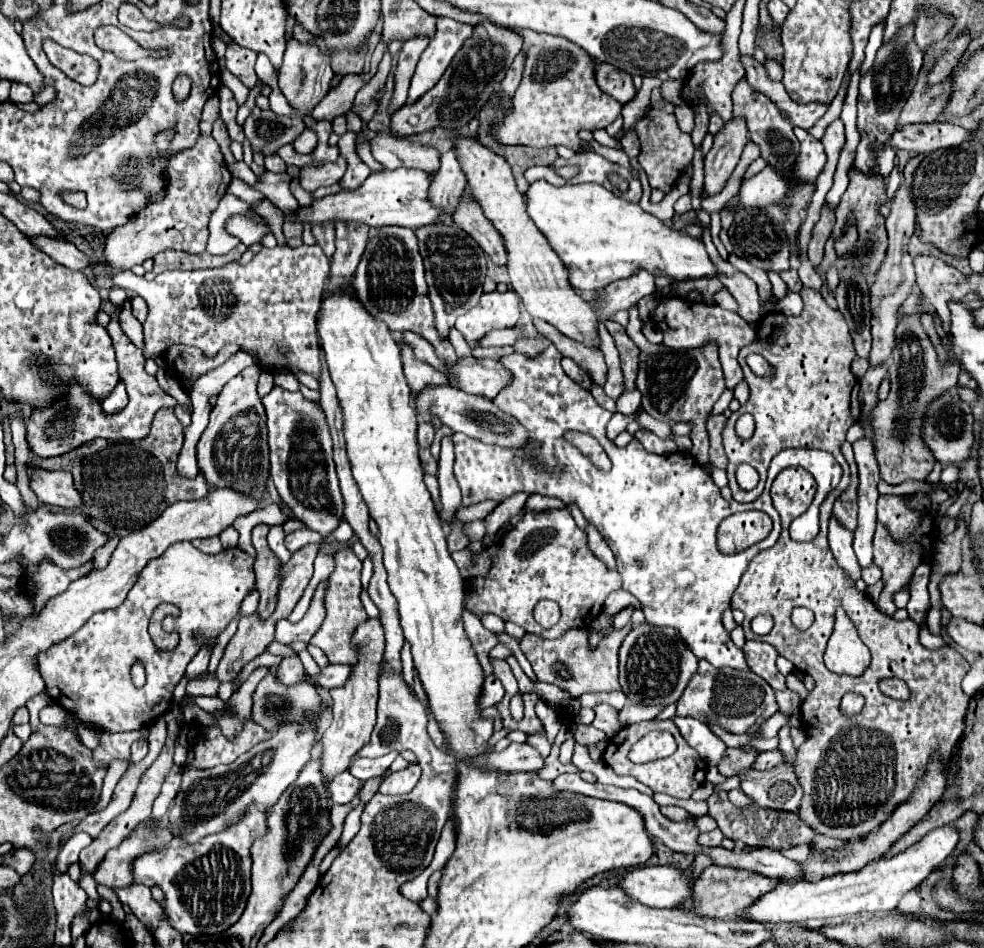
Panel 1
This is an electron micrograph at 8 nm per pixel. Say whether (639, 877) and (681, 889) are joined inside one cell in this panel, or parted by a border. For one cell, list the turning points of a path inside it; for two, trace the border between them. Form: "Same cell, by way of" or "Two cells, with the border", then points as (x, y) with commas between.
Same cell, by way of (647, 881)

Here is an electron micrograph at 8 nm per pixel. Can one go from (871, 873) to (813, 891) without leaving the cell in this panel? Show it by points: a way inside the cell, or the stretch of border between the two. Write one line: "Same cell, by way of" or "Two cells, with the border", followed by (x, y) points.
Same cell, by way of (842, 884)

